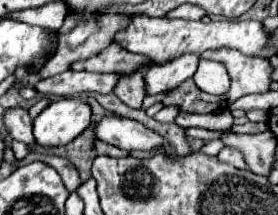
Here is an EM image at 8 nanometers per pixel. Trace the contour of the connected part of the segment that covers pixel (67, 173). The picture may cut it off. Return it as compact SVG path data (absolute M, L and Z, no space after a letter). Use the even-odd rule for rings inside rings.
M29 153L25 159L23 159L23 161L17 161L17 165L25 165L25 163L31 163L34 161L47 163L49 166L56 169L56 171L61 175L66 189L70 193L75 192L82 183L82 180L80 179L75 167L68 159L64 157Z

